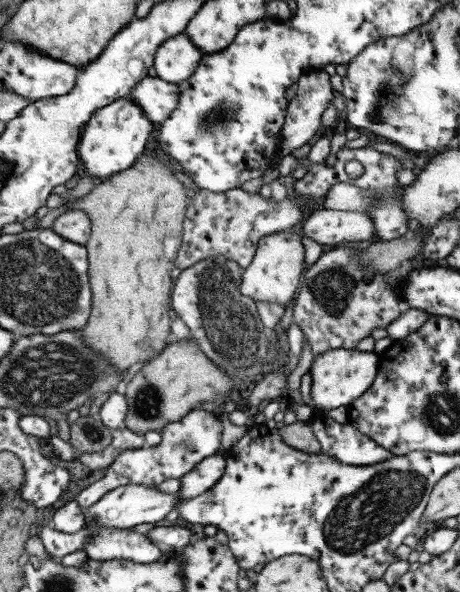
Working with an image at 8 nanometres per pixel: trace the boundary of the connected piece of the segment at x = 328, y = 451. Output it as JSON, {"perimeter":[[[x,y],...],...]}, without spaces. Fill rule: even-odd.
{"perimeter":[[[315,411],[308,423],[320,443],[321,452],[347,465],[368,466],[393,459],[395,455],[379,446],[356,427],[328,417],[327,411]]]}

